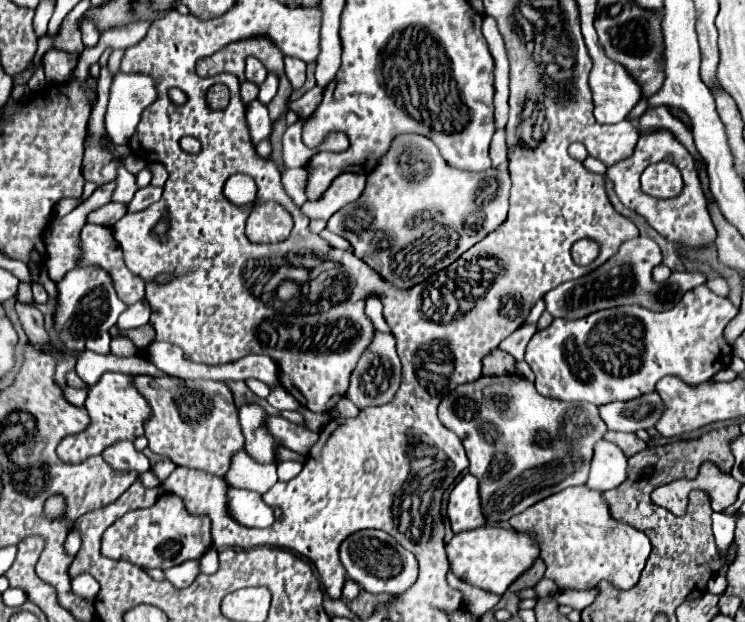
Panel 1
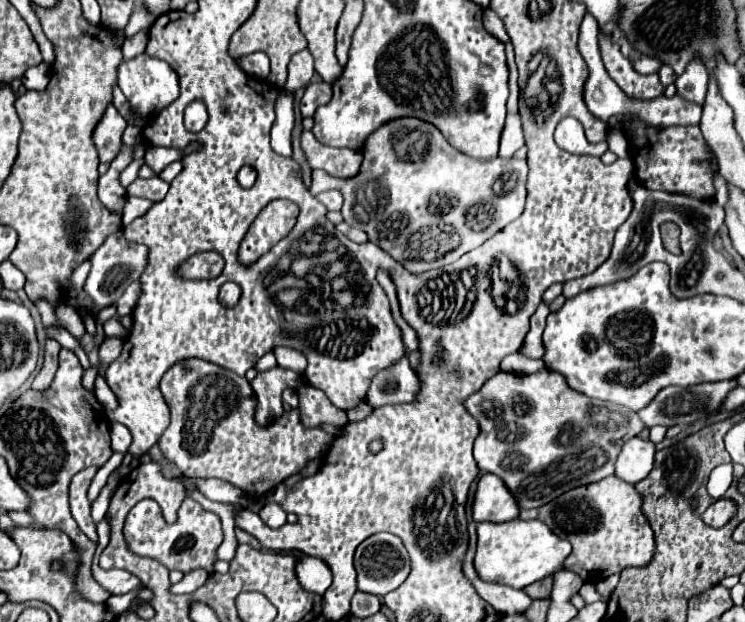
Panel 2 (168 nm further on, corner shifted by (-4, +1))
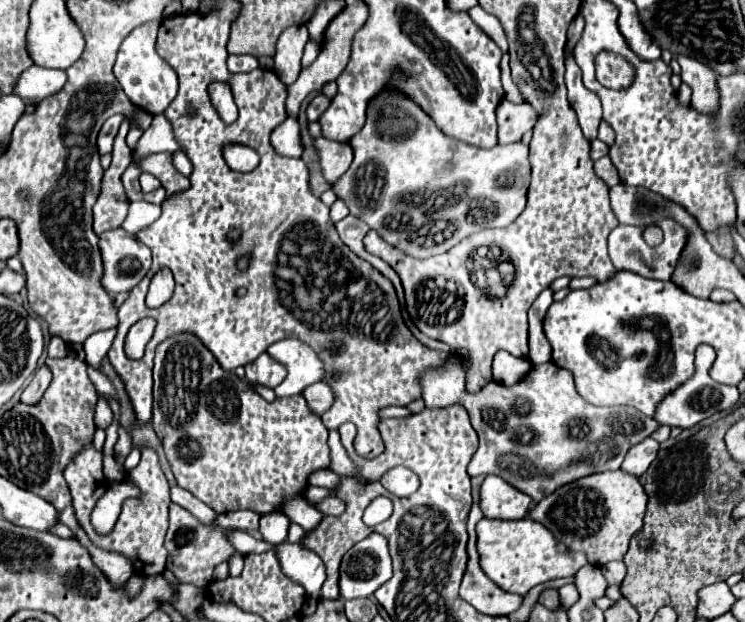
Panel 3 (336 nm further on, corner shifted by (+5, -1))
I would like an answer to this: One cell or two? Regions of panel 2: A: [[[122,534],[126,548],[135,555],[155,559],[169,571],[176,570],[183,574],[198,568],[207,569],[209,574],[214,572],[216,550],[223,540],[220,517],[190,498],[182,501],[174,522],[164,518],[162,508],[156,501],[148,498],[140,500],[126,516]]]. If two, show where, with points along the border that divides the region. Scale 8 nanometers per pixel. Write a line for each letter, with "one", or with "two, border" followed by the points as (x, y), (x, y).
A: one

